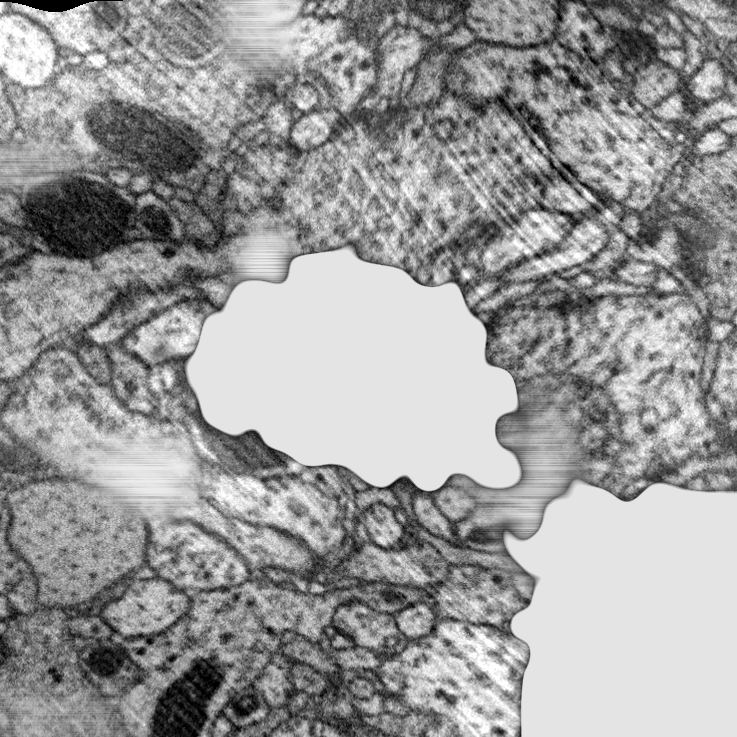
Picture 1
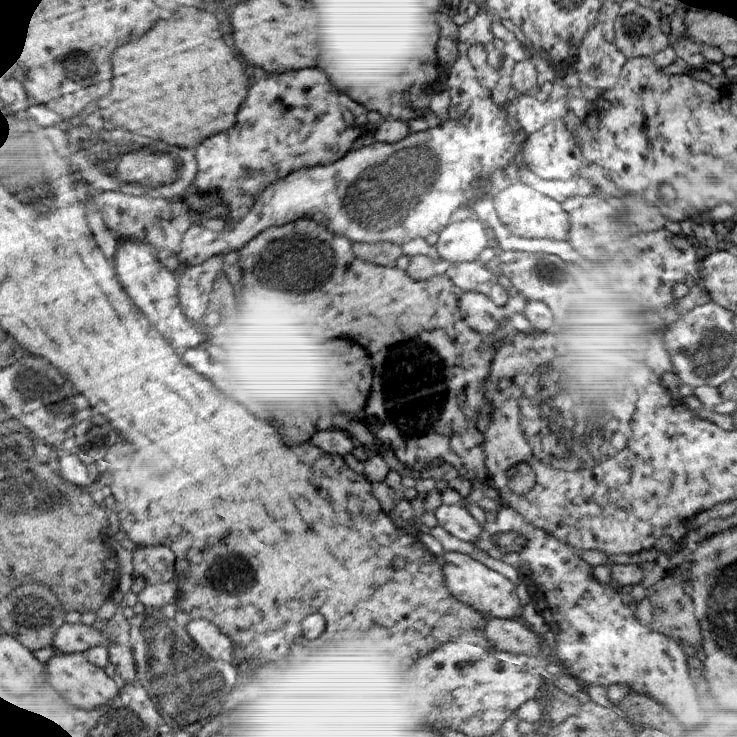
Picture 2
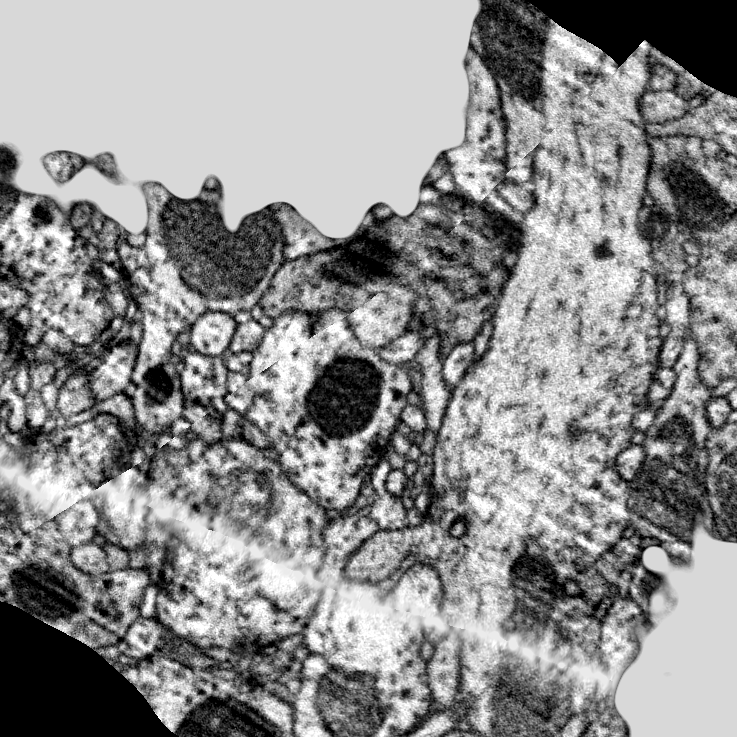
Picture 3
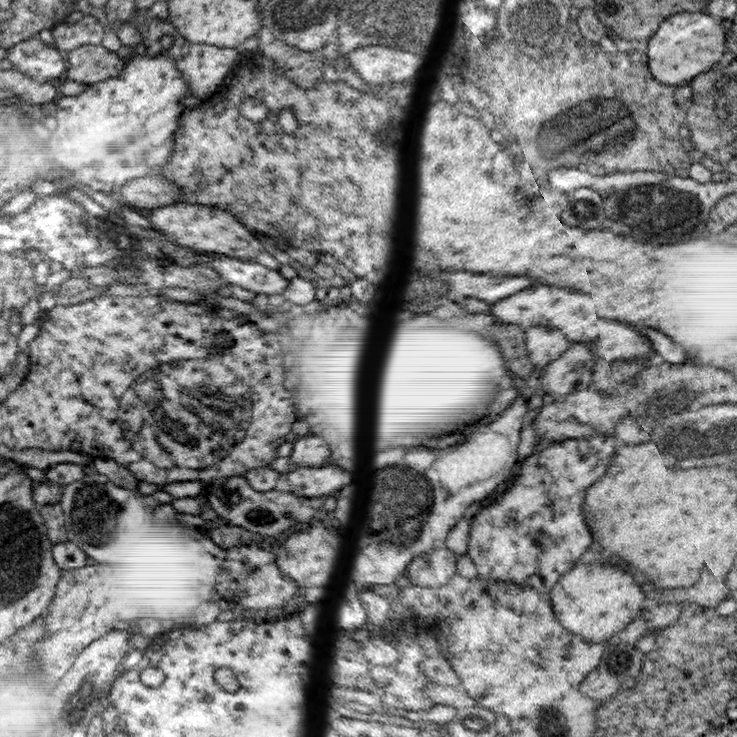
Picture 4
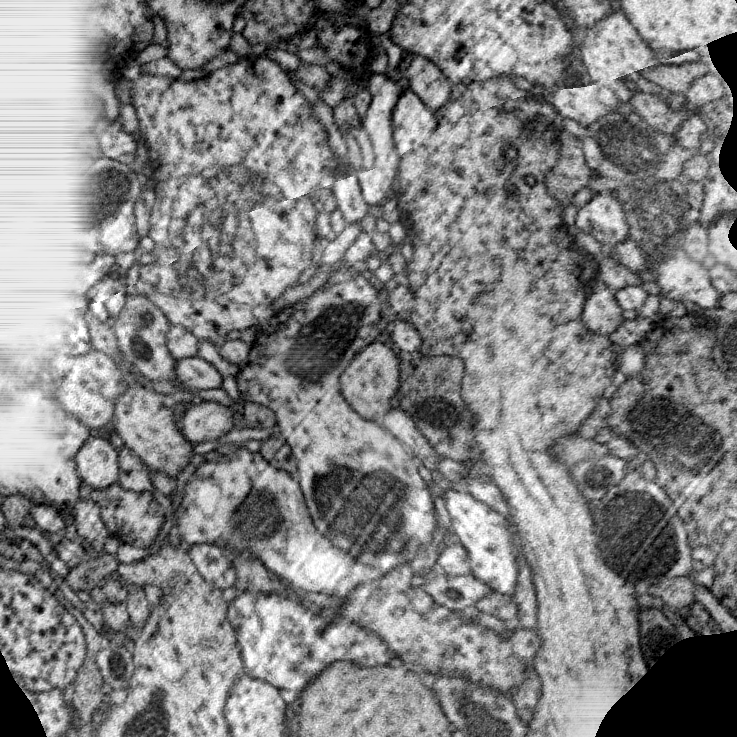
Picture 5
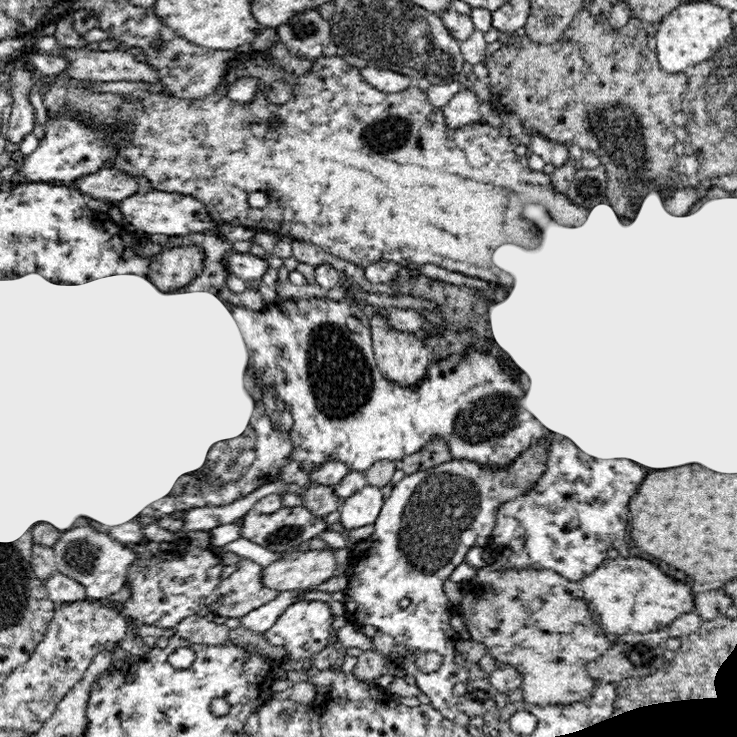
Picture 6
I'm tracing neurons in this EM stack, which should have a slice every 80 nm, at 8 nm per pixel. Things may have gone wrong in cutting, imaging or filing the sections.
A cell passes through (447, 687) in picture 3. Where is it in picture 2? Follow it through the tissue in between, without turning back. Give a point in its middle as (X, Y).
(509, 635)

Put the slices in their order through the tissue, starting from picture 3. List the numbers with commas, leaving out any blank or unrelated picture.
3, 6, 2, 4, 5, 1

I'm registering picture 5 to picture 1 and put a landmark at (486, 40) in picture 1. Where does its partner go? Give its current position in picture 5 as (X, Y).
(562, 114)

